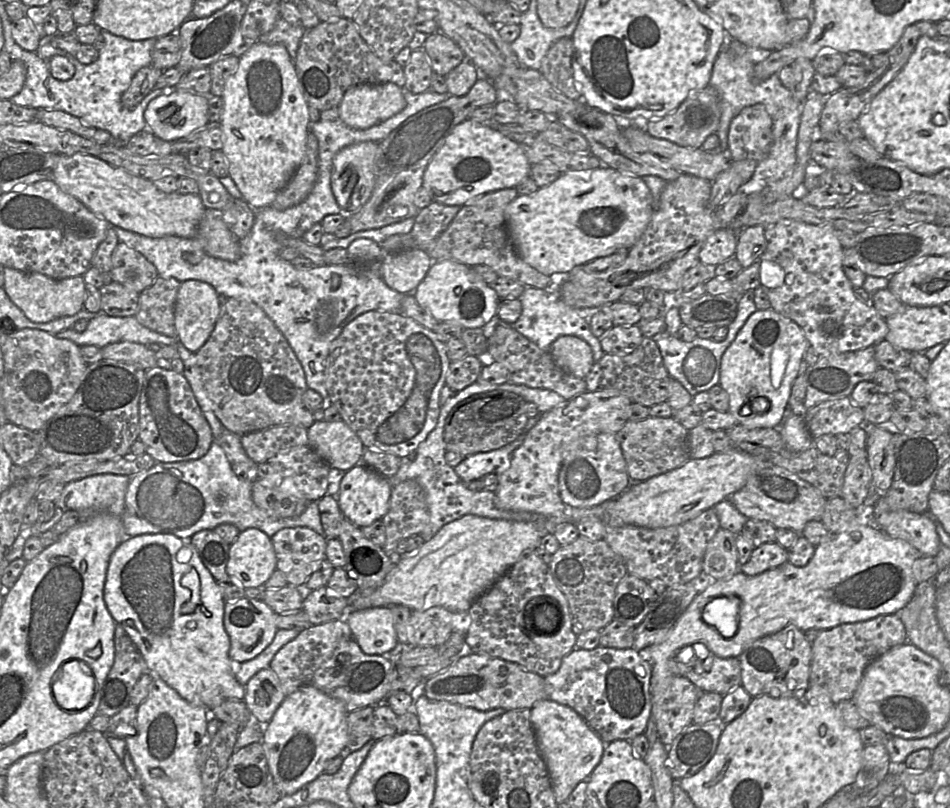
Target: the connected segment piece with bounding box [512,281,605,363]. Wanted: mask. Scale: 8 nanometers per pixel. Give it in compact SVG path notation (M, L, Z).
M552 281L552 291L526 287L520 295L522 313L512 327L542 350L549 350L551 344L560 336L575 336L585 341L591 348L594 362L599 362L605 354L599 339L590 331L589 311L579 311L566 305L557 296L557 284Z

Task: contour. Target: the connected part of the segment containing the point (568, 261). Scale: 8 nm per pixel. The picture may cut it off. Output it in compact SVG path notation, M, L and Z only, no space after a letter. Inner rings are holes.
M601 164L593 169L562 173L555 181L545 187L538 188L536 192L529 195L518 195L507 205L504 214L509 238L519 257L540 273L551 276L568 273L576 266L585 265L597 258L611 255L619 249L631 249L650 223L654 210L652 194L641 177L624 174L619 170L608 167L606 164Z

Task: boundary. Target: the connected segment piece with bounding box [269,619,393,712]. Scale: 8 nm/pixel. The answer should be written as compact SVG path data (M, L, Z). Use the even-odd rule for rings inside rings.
M340 619L302 629L276 653L269 668L277 675L285 695L311 685L341 700L346 710L352 712L383 703L390 690L392 663L392 659L382 655L364 653L346 620Z

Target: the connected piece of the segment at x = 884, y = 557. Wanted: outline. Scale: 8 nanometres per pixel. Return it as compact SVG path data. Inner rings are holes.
M860 509L859 517L850 522L848 529L841 533L830 534L827 540L815 547L813 557L803 567L796 567L786 562L756 576L748 576L738 571L728 580L712 580L680 616L668 637L649 647L645 652L647 661L652 665L651 696L659 690L665 690L671 679L678 675L676 656L685 646L702 644L711 654L719 658L738 658L755 640L777 633L789 625L803 632L810 629L822 631L845 623L897 613L908 603L918 586L913 573L913 564L920 556L918 550L909 542L890 537L873 523L866 521L864 511ZM718 597L730 598L732 602L738 604L738 627L736 628L735 625L731 637L722 636L717 629L707 625L702 619L703 608Z

